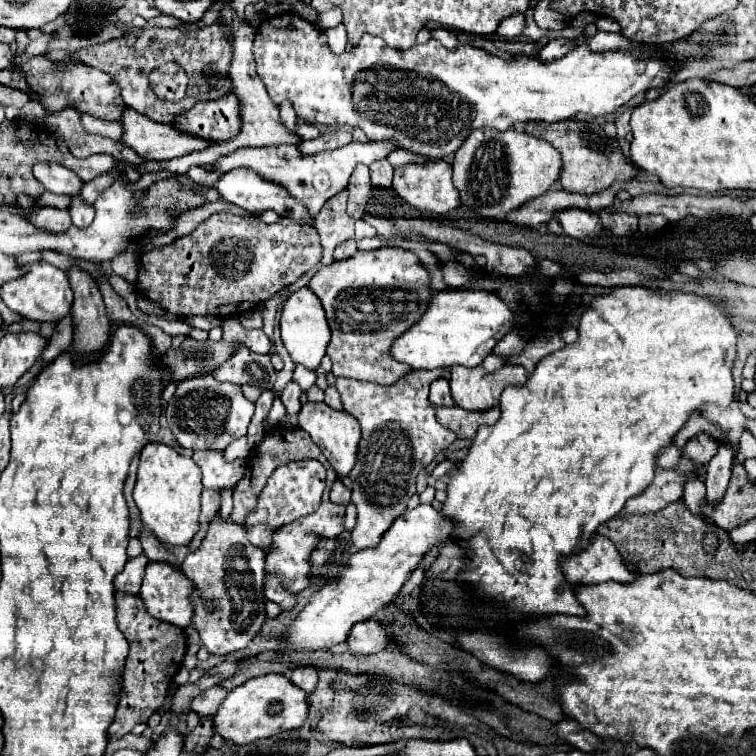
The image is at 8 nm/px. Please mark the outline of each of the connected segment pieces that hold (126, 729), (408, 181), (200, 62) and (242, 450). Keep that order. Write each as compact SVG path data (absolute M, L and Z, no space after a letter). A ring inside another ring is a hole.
M115 592L115 606L117 606L117 626L129 642L129 654L147 656L147 662L141 662L141 658L131 658L125 664L125 672L121 678L123 684L139 686L139 688L121 688L115 720L111 722L111 726L107 730L111 738L121 738L121 736L129 734L137 724L145 724L149 720L149 716L153 712L157 712L159 706L163 706L163 702L167 698L167 690L171 688L169 678L173 680L173 676L177 674L177 670L183 662L185 650L187 650L187 636L185 636L183 628L151 618L139 596Z
M429 160L425 164L405 164L395 168L393 190L413 208L429 214L447 214L459 206L459 194L453 186L453 168L445 160Z
M215 22L213 26L209 28L203 28L199 30L195 36L183 36L179 30L175 28L151 28L151 30L137 30L133 34L123 34L121 38L113 38L105 44L97 44L97 46L89 46L89 48L81 48L77 50L75 54L71 54L65 62L65 64L71 64L71 62L81 62L81 64L87 64L87 66L93 66L93 68L99 68L107 74L111 74L111 78L115 78L115 82L119 84L121 88L121 98L127 106L131 106L133 110L145 114L147 118L155 120L155 122L171 122L175 114L179 112L185 112L189 110L195 102L199 100L215 100L215 98L221 98L225 96L227 92L231 92L231 80L229 80L229 62L231 62L231 32L228 28L225 28L221 22ZM167 62L177 62L189 76L189 86L187 86L187 94L185 94L185 100L179 100L179 102L163 102L163 100L149 100L149 94L151 92L151 86L149 86L149 74L151 70L155 70L155 66L161 66L161 64L167 64Z
M245 436L239 438L239 440L235 440L235 442L227 448L227 452L225 452L225 458L227 458L227 460L245 458L245 456L247 456L247 438L245 438Z

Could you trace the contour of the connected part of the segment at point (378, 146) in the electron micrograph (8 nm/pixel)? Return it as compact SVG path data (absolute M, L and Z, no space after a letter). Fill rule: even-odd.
M351 142L343 148L333 150L333 152L319 152L319 154L311 154L311 156L299 154L297 146L291 146L291 144L261 146L261 148L237 148L235 152L221 156L217 162L213 162L213 170L225 174L235 168L249 168L255 174L259 174L261 178L267 178L267 180L287 186L289 192L297 198L297 202L303 202L303 206L309 212L311 224L315 226L315 218L321 212L323 204L347 188L347 182L349 182L349 176L351 176L355 164L363 162L369 166L375 160L383 160L395 148L397 148L395 142L365 142L365 144Z

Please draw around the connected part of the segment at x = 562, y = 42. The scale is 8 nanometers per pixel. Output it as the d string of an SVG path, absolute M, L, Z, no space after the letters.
M553 38L553 40L549 40L549 44L543 46L543 50L539 52L539 58L543 62L551 62L551 60L563 58L563 54L567 54L567 50L571 50L573 44L575 42L567 40L567 38Z

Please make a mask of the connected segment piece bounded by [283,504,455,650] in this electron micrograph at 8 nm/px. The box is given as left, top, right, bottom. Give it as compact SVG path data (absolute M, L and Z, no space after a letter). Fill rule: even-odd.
M419 504L415 510L405 510L405 514L401 514L391 524L387 534L383 534L379 546L355 552L345 568L337 574L337 582L323 586L311 596L309 604L299 612L295 622L283 634L289 640L289 648L327 650L333 644L341 644L355 622L373 618L395 598L423 556L431 548L437 548L449 540L453 526L455 520L445 518L443 512L431 504Z

